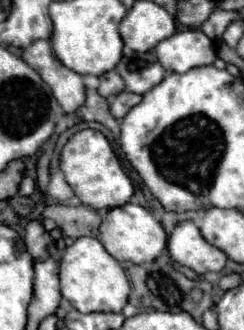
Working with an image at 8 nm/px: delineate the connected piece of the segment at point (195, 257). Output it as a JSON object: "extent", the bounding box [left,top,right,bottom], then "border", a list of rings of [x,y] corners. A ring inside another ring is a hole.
{"extent":[168,221,228,275],"border":[[[192,221],[178,223],[168,237],[168,251],[172,261],[190,267],[198,275],[214,271],[220,273],[228,261],[228,255],[200,235],[200,229]]]}

